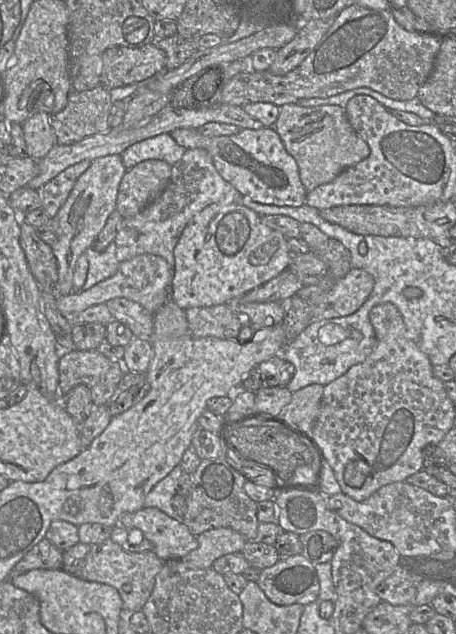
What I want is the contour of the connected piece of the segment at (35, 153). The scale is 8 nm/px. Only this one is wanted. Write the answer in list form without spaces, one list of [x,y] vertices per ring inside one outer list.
[[[45,112],[33,114],[22,124],[22,129],[30,158],[41,160],[55,146],[55,134],[49,114]]]

